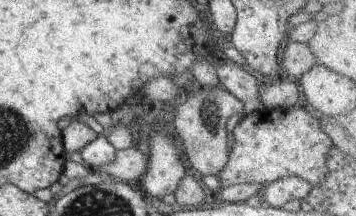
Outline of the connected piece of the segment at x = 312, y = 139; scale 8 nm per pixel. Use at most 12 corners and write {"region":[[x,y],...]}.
{"region":[[304,108],[246,114],[222,186],[329,174],[333,142]]}

